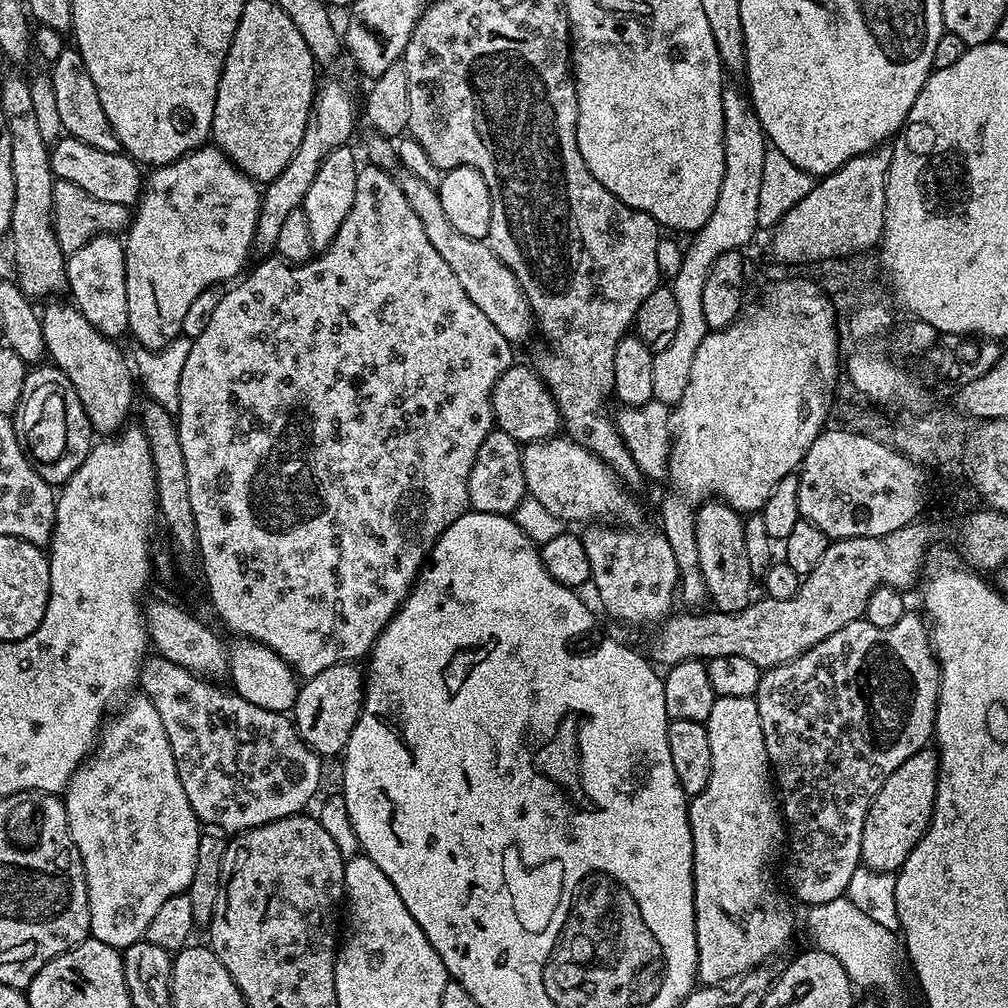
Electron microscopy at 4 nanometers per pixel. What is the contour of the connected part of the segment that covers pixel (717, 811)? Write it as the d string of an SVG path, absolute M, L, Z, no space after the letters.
M717 696L706 723L712 773L710 782L706 782L706 790L691 797L688 805L690 834L694 838L692 877L696 937L700 947L698 980L704 986L724 986L753 968L767 965L771 956L778 955L787 946L792 936L792 908L788 905L789 897L778 883L778 861L786 844L786 825L774 787L772 763L766 754L766 738L762 738L762 718L758 718L755 699L751 696Z

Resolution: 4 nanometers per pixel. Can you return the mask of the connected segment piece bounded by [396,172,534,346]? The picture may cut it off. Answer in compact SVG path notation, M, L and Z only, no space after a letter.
M412 172L399 173L396 182L402 194L406 194L406 202L414 209L414 214L418 214L418 222L422 222L422 230L426 230L426 238L430 238L430 246L442 254L446 266L454 270L454 278L458 278L458 283L462 285L462 290L466 290L466 298L494 322L494 327L500 331L502 338L506 338L514 346L519 345L519 340L527 338L534 332L534 317L532 308L526 302L524 291L518 286L518 278L494 254L494 250L489 246L487 239L475 240L466 238L466 234L461 234L450 222L450 217L446 214L446 209L442 207L442 198L435 187L432 188L420 176L415 176Z

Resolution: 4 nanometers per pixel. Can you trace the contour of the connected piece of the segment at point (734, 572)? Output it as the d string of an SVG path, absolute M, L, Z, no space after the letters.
M715 498L704 501L696 510L696 560L706 582L708 600L718 612L740 612L754 596L754 577L750 558L746 558L744 522L741 513Z

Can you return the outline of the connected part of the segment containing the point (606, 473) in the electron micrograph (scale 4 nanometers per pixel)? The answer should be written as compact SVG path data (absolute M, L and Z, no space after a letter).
M557 434L551 440L536 440L533 444L523 445L520 453L527 495L542 502L560 520L604 522L608 515L612 515L620 519L617 521L628 522L635 514L636 504L628 497L629 489L624 481L617 478L608 463L573 440Z

